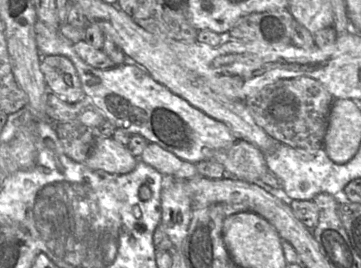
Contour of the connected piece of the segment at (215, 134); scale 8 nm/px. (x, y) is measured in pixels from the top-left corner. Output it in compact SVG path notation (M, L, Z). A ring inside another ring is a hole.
M37 21L35 33L41 57L61 55L68 58L77 71L84 97L116 128L131 135L141 135L149 143L156 143L184 162L219 162L224 166L224 178L256 183L268 170L264 152L235 135L224 123L208 116L156 82L132 59L127 57L125 64L111 69L93 68L78 56L74 43L59 30L51 31Z

